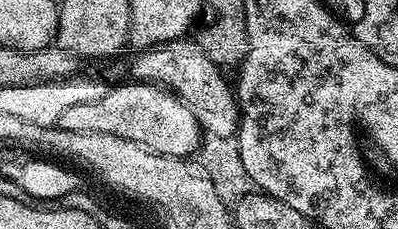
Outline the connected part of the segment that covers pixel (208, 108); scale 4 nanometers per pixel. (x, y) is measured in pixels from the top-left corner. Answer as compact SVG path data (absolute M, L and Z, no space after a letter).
M185 37L166 41L157 47L147 47L133 54L128 71L138 83L155 83L176 96L197 119L205 136L233 138L240 121L240 107L236 104L233 84L224 80L225 72L196 43L195 38Z

